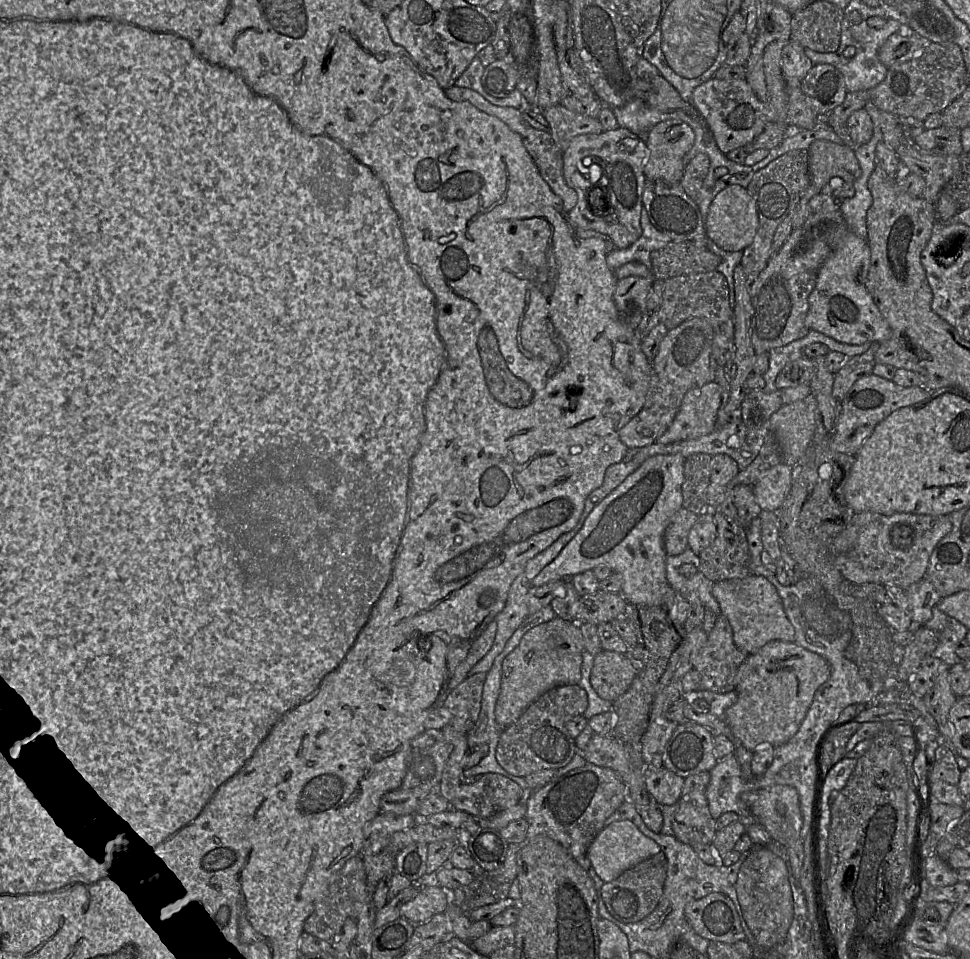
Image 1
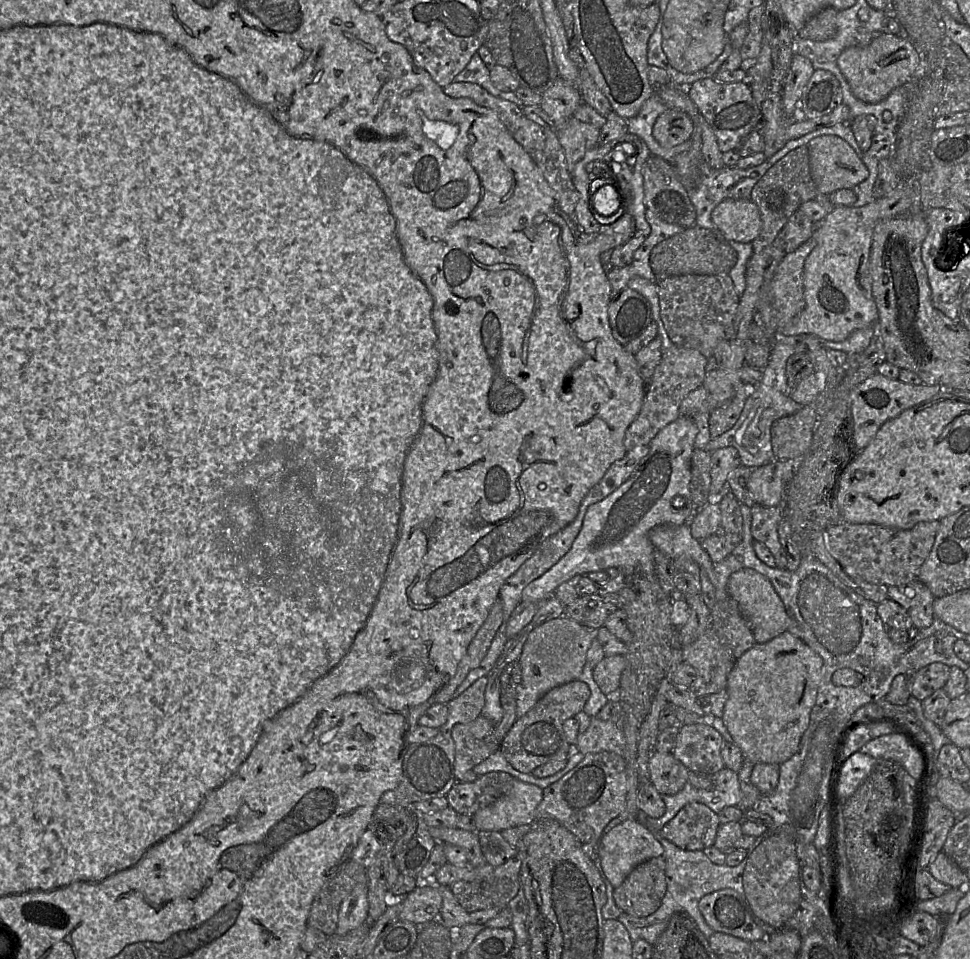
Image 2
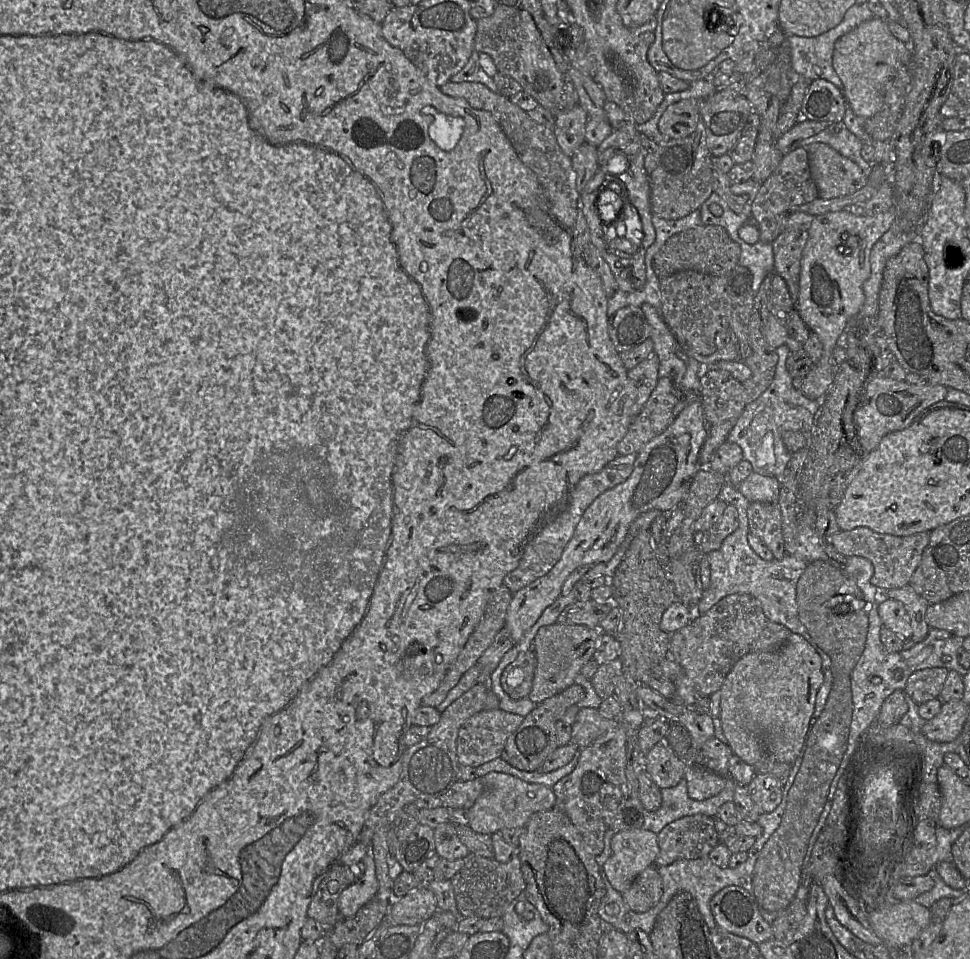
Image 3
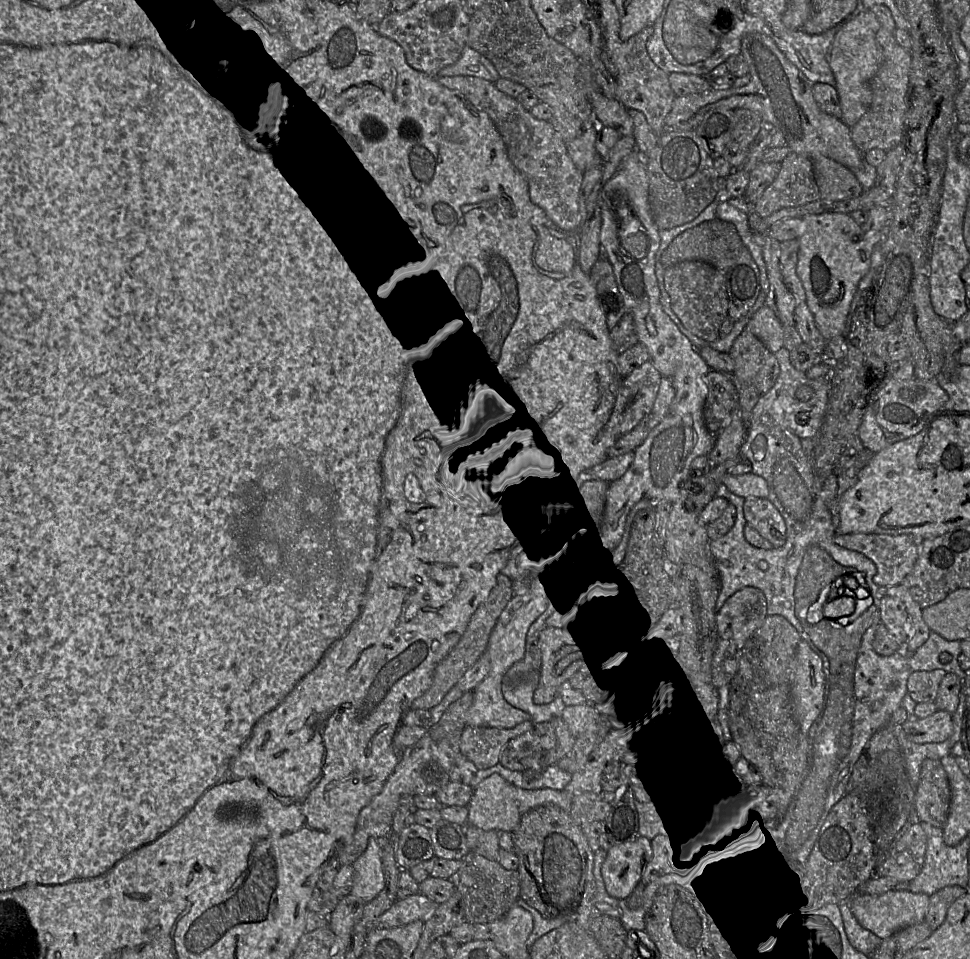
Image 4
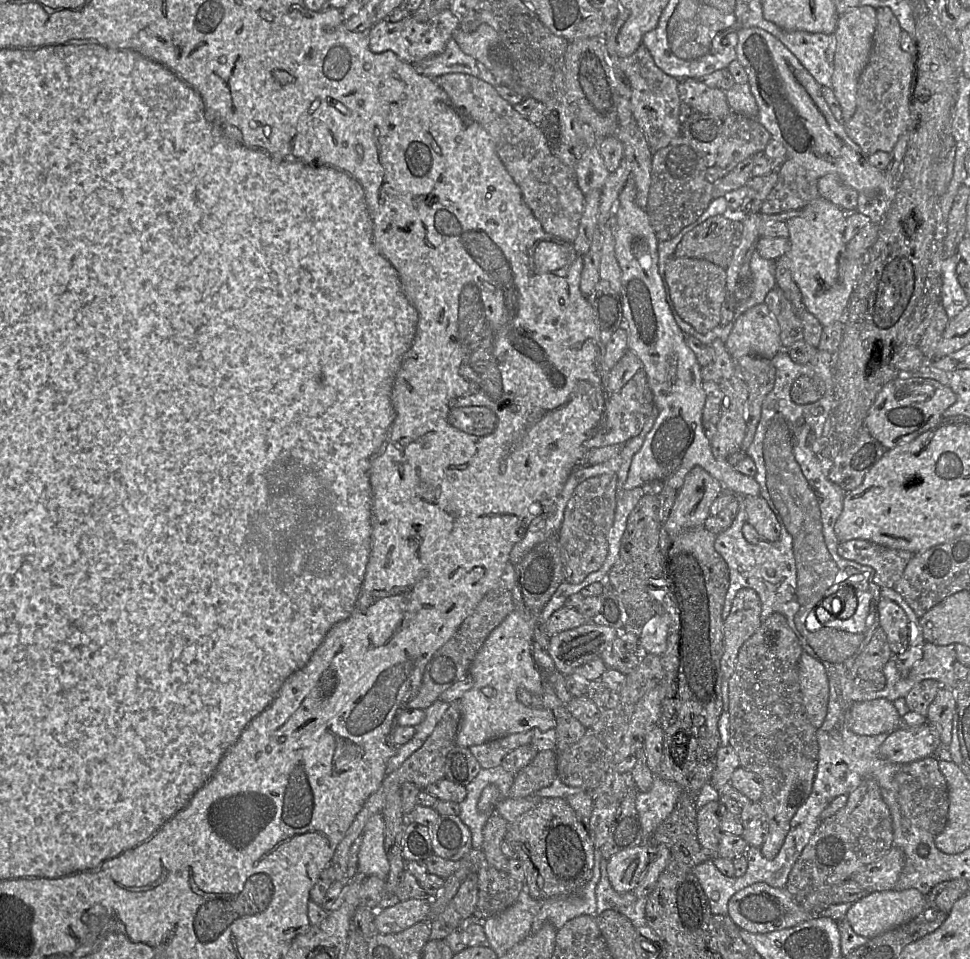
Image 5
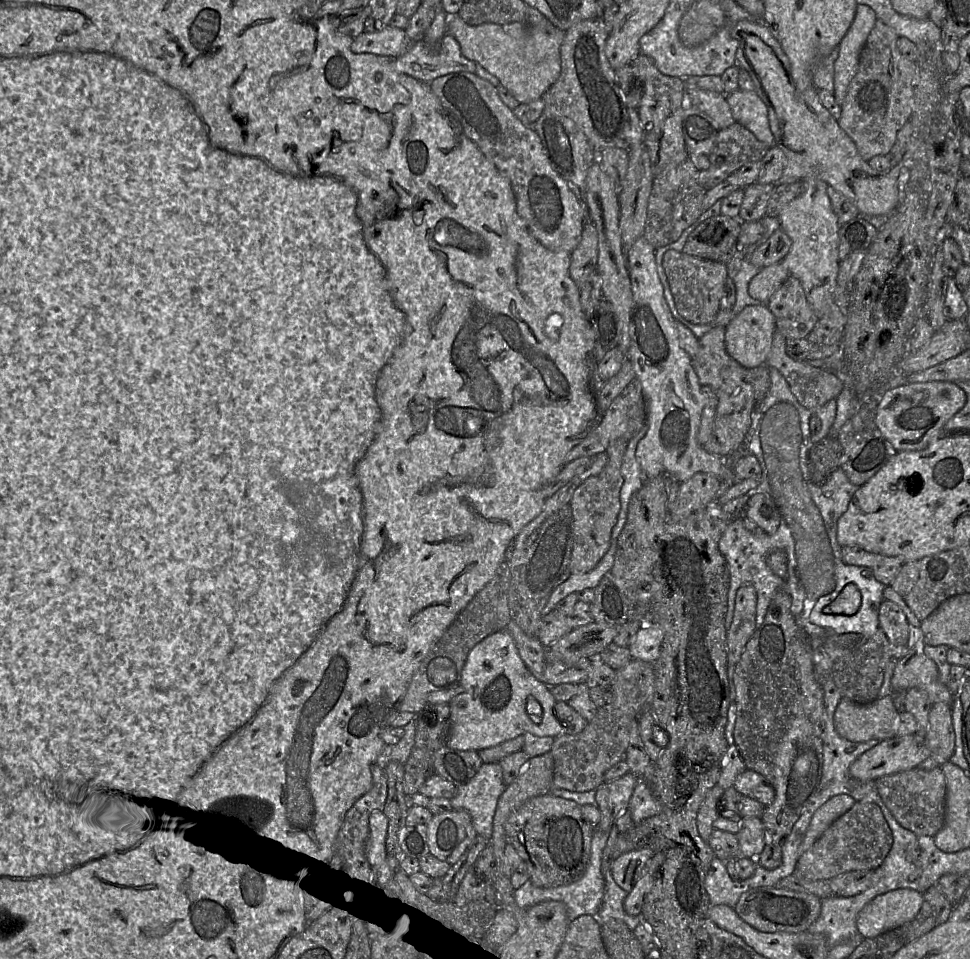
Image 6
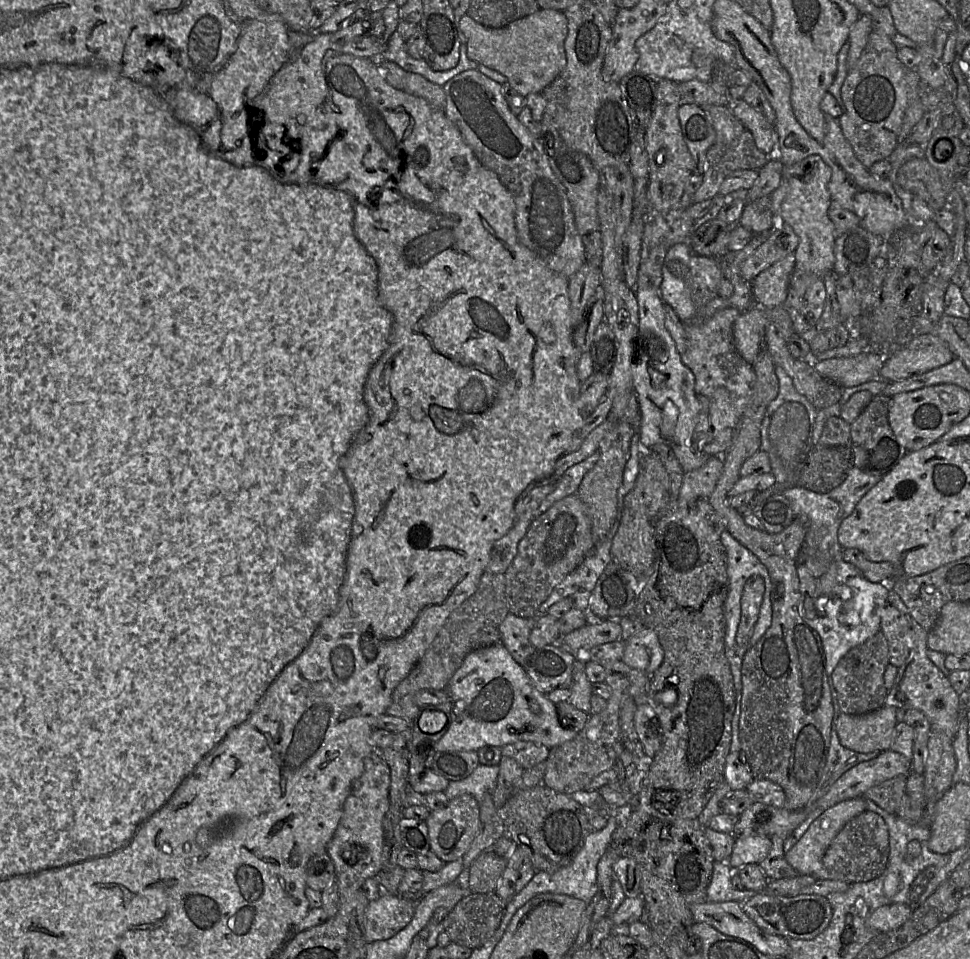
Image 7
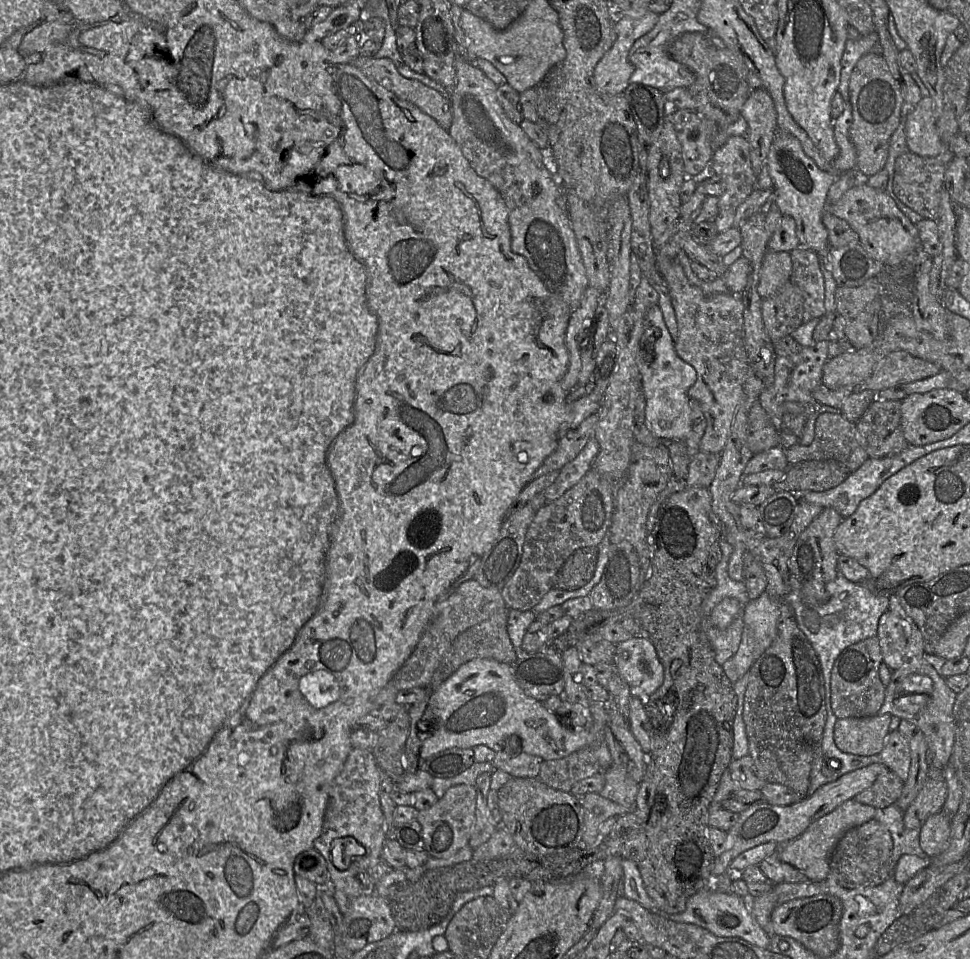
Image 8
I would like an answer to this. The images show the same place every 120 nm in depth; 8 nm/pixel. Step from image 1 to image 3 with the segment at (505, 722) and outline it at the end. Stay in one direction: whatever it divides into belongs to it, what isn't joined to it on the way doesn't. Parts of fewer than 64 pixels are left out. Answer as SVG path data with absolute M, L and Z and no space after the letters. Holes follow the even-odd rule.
M554 623L541 627L533 640L536 668L528 698L538 705L575 684L582 667L593 658L601 634L598 628L578 624Z

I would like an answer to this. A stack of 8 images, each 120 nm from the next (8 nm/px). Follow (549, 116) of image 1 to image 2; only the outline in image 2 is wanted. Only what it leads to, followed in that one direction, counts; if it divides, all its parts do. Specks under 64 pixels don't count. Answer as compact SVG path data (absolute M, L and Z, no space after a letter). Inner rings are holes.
M571 117L562 127L554 127L564 150L567 167L572 173L587 151L598 145L600 129Z

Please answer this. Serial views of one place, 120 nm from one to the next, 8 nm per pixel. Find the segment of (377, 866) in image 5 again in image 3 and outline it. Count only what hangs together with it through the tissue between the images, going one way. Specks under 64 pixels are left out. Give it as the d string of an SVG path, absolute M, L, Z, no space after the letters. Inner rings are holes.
M369 847L369 852L365 858L365 871L363 876L353 884L349 885L339 897L340 919L348 919L353 917L363 906L375 897L378 889L379 883L376 877L375 861L372 850Z

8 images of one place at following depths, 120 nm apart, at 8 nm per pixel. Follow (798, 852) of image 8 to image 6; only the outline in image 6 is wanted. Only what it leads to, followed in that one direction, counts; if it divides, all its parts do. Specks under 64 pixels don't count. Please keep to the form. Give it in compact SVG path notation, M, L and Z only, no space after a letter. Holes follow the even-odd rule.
M840 794L832 797L815 811L805 837L799 846L799 855L806 852L840 816L846 813L856 800L849 795Z

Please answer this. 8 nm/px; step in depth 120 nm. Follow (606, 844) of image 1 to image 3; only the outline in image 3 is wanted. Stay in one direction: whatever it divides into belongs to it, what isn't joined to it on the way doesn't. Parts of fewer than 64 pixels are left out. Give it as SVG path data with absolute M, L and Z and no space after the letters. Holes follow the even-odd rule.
M641 828L616 833L611 840L611 855L603 866L612 887L620 893L627 891L635 878L655 863L659 851L657 834L652 831Z

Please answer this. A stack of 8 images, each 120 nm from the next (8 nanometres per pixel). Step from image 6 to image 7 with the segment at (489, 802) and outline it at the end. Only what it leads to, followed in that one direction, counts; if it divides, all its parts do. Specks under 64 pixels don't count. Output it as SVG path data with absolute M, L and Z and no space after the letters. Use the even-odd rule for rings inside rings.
M479 764L465 779L450 781L444 794L448 800L462 794L469 794L479 803L485 793L495 790L498 774L499 765Z

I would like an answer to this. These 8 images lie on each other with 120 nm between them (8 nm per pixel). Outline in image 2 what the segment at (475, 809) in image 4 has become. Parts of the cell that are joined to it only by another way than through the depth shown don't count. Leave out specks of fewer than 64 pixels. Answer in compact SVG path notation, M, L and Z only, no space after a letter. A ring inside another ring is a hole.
M515 779L509 792L473 815L476 832L501 832L515 826L532 825L542 799L543 789Z

